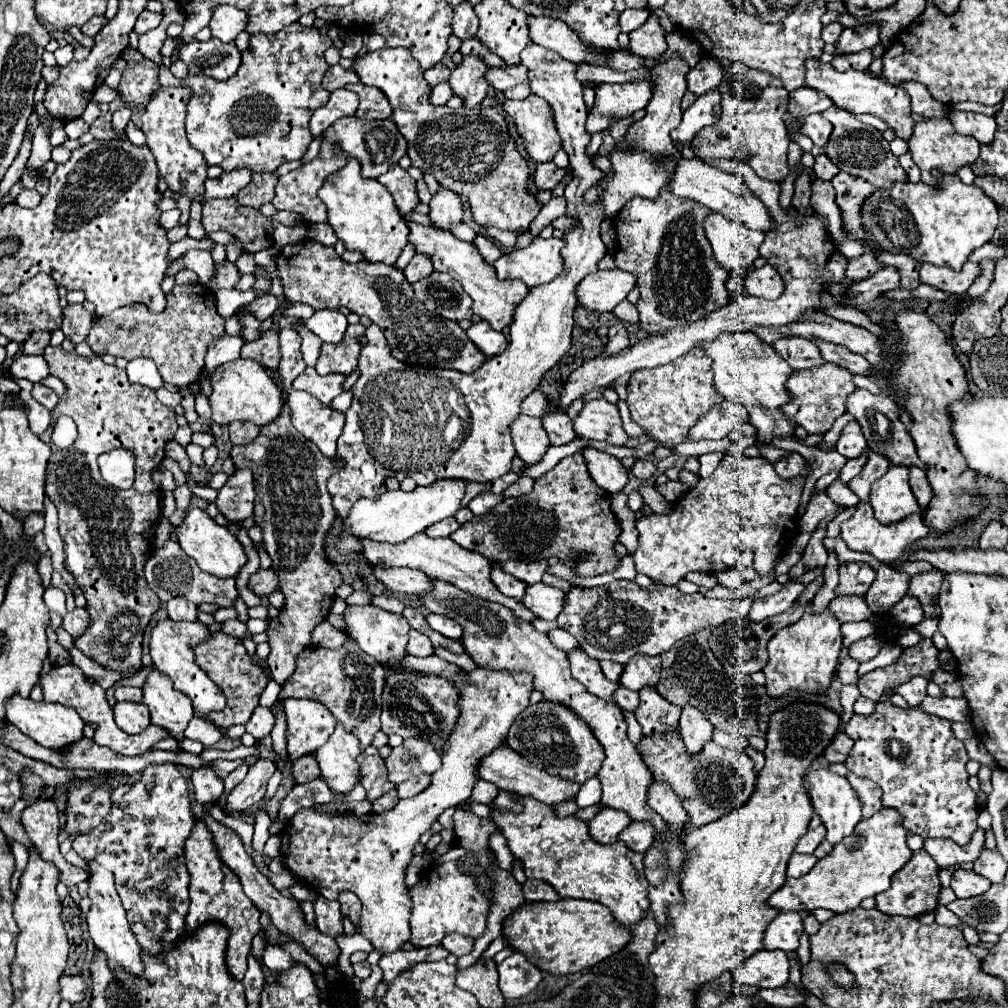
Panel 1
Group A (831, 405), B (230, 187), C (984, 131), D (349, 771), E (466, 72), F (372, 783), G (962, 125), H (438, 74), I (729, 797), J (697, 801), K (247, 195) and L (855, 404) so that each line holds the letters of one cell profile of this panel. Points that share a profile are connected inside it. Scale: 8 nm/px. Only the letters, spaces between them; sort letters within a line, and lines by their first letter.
A
B
C G
D
E
F
H
I J
K
L

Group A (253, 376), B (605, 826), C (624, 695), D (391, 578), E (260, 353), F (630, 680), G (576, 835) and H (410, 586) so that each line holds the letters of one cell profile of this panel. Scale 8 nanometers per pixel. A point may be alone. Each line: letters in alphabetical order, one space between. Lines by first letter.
A
B
C
D H
E
F
G

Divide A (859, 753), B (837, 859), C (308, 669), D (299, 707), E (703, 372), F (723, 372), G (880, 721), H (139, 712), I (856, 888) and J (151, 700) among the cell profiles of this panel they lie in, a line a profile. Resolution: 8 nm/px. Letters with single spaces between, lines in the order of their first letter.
A G
B I
C
D
E
F
H
J

